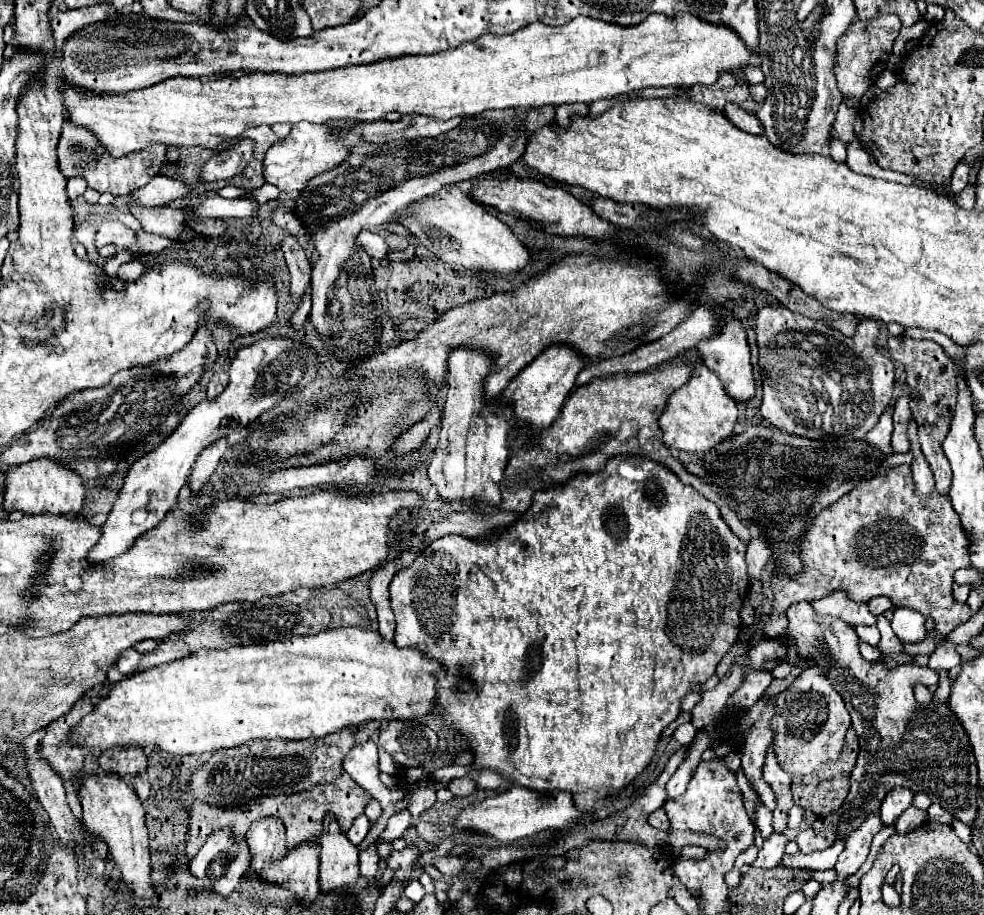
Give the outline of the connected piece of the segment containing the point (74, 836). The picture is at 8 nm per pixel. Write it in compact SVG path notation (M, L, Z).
M36 754L26 756L26 766L30 770L30 780L36 790L38 802L44 806L46 814L50 816L50 822L54 830L58 832L58 838L62 844L80 844L84 838L84 826L76 816L72 814L68 802L66 802L66 790L62 784L62 778L48 766L46 760L42 760Z

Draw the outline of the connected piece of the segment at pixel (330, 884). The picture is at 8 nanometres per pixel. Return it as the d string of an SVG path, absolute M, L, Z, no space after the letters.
M326 816L320 838L320 892L340 892L360 878L358 848L340 832L334 816Z

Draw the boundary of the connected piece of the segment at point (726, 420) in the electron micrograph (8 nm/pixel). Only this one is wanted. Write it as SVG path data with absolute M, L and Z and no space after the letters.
M686 352L684 358L668 360L668 364L692 366L694 374L682 388L678 388L678 392L670 394L662 410L658 424L664 434L662 436L664 444L684 452L706 452L714 444L724 440L726 436L732 436L734 424L738 418L738 408L736 408L736 402L722 388L722 382L718 380L718 376L714 376L714 372L710 372L710 368L706 368L706 364L698 360L692 352Z

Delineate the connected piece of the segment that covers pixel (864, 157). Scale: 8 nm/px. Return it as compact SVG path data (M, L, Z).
M852 142L848 146L848 158L846 158L846 166L850 166L854 172L860 174L870 174L870 176L878 176L884 180L892 180L892 182L902 182L902 184L912 184L914 180L910 176L892 172L892 170L884 170L876 164L876 160L862 148L860 142Z

